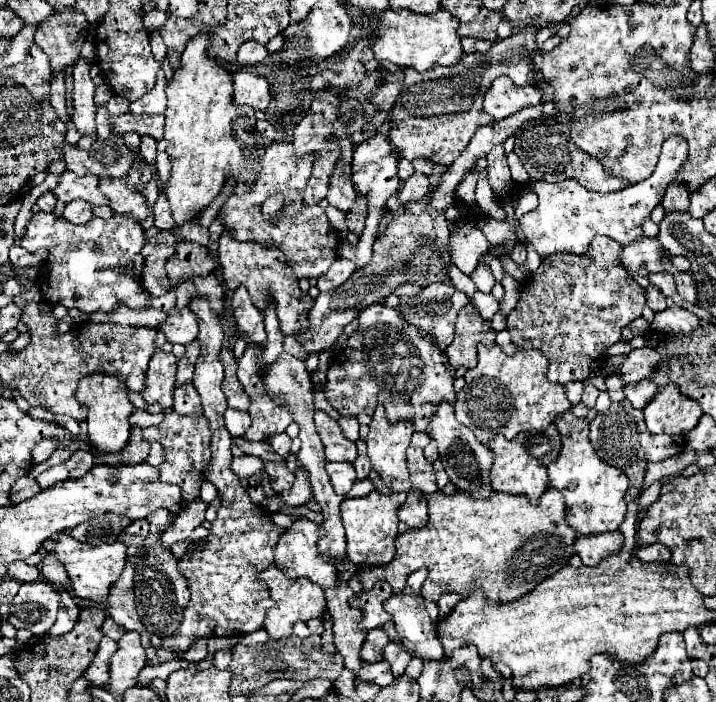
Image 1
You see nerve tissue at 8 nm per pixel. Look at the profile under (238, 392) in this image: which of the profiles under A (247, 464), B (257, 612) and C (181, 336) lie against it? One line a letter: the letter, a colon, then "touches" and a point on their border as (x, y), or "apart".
A: apart
B: touches (223, 378)
C: apart

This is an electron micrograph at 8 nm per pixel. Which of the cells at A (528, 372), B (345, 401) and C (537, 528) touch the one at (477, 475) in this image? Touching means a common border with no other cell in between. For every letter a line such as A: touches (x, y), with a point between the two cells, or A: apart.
A: touches (467, 427)
B: touches (436, 411)
C: touches (473, 496)

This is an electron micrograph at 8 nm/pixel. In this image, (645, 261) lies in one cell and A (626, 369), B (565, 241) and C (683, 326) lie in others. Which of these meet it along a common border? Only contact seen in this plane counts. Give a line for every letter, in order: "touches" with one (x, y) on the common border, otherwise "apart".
A: apart
B: touches (632, 242)
C: apart

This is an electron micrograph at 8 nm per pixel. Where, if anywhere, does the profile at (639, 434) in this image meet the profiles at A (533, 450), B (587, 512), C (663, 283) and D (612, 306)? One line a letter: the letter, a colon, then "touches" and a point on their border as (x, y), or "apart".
A: apart
B: touches (598, 454)
C: apart
D: apart

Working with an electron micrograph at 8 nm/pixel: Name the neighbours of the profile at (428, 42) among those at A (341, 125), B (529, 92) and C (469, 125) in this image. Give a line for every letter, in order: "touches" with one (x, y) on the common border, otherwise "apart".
A: touches (376, 58)
B: apart
C: touches (435, 66)

